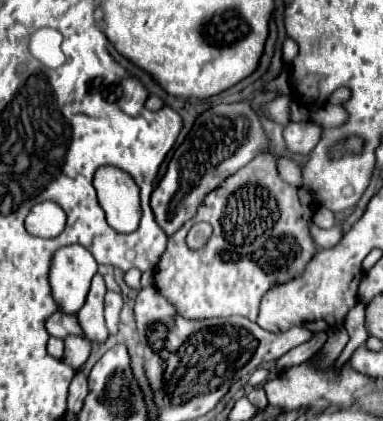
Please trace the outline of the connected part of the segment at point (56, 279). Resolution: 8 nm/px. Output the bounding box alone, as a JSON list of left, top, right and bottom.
[49,246,97,312]

